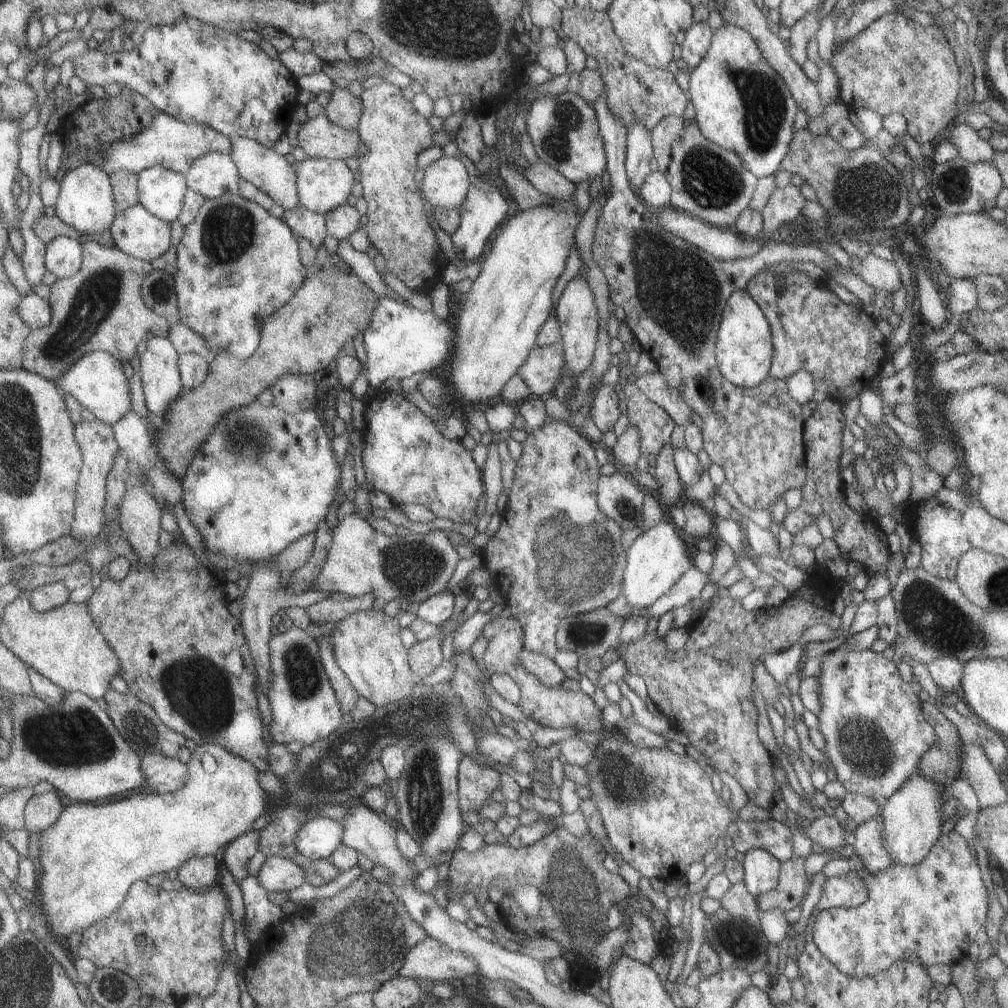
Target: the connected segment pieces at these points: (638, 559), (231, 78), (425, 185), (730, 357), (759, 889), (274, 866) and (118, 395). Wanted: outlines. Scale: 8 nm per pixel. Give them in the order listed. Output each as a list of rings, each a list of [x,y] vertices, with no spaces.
[[[659,521],[655,526],[641,532],[625,551],[625,566],[621,573],[619,595],[625,598],[632,609],[643,609],[665,594],[691,565],[692,557],[681,540],[681,531],[671,522]]]
[[[182,18],[175,24],[150,26],[143,35],[143,40],[133,50],[130,51],[118,51],[107,54],[107,52],[101,52],[101,49],[97,50],[93,44],[90,45],[87,52],[73,58],[74,61],[74,74],[77,75],[88,86],[107,86],[107,84],[117,84],[121,88],[128,87],[135,93],[142,94],[145,98],[149,98],[150,101],[158,108],[162,113],[167,113],[169,116],[174,116],[176,119],[182,120],[186,123],[199,123],[205,126],[210,126],[215,130],[227,135],[228,137],[245,137],[248,139],[256,140],[265,146],[273,148],[277,144],[277,140],[281,139],[281,136],[287,132],[287,126],[291,124],[295,109],[300,105],[297,102],[297,96],[299,96],[299,84],[297,84],[297,76],[294,71],[289,70],[279,59],[271,58],[261,46],[255,44],[253,41],[245,41],[242,38],[236,36],[229,30],[223,30],[217,26],[211,26],[206,22],[201,22],[195,18]]]
[[[442,155],[425,168],[421,190],[433,208],[460,209],[470,193],[469,178],[471,174],[459,158]]]
[[[740,290],[727,297],[715,337],[715,362],[721,376],[733,386],[751,388],[768,377],[773,356],[769,324],[759,306]]]
[[[752,848],[744,852],[741,864],[743,884],[754,897],[775,888],[780,862],[771,854]]]
[[[272,856],[265,861],[257,878],[268,893],[288,892],[306,882],[306,870],[291,857]]]
[[[93,351],[80,357],[67,374],[57,378],[56,383],[61,386],[65,394],[75,396],[77,400],[94,416],[107,424],[114,425],[134,410],[131,398],[130,378],[123,372],[122,360],[105,351]]]

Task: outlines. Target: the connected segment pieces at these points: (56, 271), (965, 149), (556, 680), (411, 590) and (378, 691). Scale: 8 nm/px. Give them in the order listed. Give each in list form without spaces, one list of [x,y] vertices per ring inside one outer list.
[[[59,236],[46,248],[46,267],[57,279],[69,278],[82,269],[82,243],[69,236]]]
[[[958,122],[953,130],[946,132],[945,137],[955,146],[957,156],[967,162],[990,162],[994,150],[988,140],[979,140],[976,131],[966,122]]]
[[[522,648],[517,654],[517,662],[547,688],[559,686],[565,678],[564,671],[555,666],[554,660],[549,660],[543,654],[535,654]]]
[[[359,513],[345,515],[338,521],[334,529],[331,548],[319,572],[313,590],[326,590],[330,592],[343,592],[350,597],[362,597],[363,594],[372,593],[375,598],[383,598],[386,602],[398,601],[418,602],[419,605],[427,598],[435,594],[447,591],[447,584],[454,577],[457,565],[461,562],[461,556],[455,545],[447,538],[447,533],[441,529],[435,529],[427,534],[410,533],[400,536],[391,535],[375,530],[364,516]]]
[[[369,608],[335,623],[329,637],[335,647],[339,668],[354,683],[359,696],[378,707],[411,697],[417,687],[414,671],[410,667],[409,650],[417,640],[409,627],[399,626],[397,619],[385,614],[383,609]]]

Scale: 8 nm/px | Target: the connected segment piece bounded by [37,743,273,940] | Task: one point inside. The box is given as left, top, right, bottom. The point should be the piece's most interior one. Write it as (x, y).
(90, 858)

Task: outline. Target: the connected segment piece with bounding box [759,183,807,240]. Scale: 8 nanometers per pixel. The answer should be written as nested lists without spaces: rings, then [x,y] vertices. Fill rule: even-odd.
[[[791,183],[781,188],[775,187],[765,206],[759,211],[762,218],[759,236],[766,240],[773,239],[782,224],[790,224],[801,214],[801,209],[806,202],[799,187]]]

